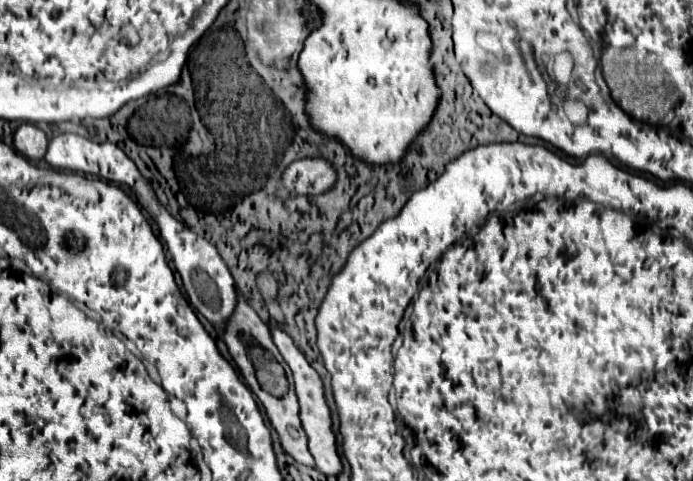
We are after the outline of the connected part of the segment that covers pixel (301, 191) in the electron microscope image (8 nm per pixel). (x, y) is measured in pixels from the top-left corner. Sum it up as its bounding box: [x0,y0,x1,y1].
[282,157,336,195]

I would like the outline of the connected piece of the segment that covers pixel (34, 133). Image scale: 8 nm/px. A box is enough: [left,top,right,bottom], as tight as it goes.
[14,125,48,159]

